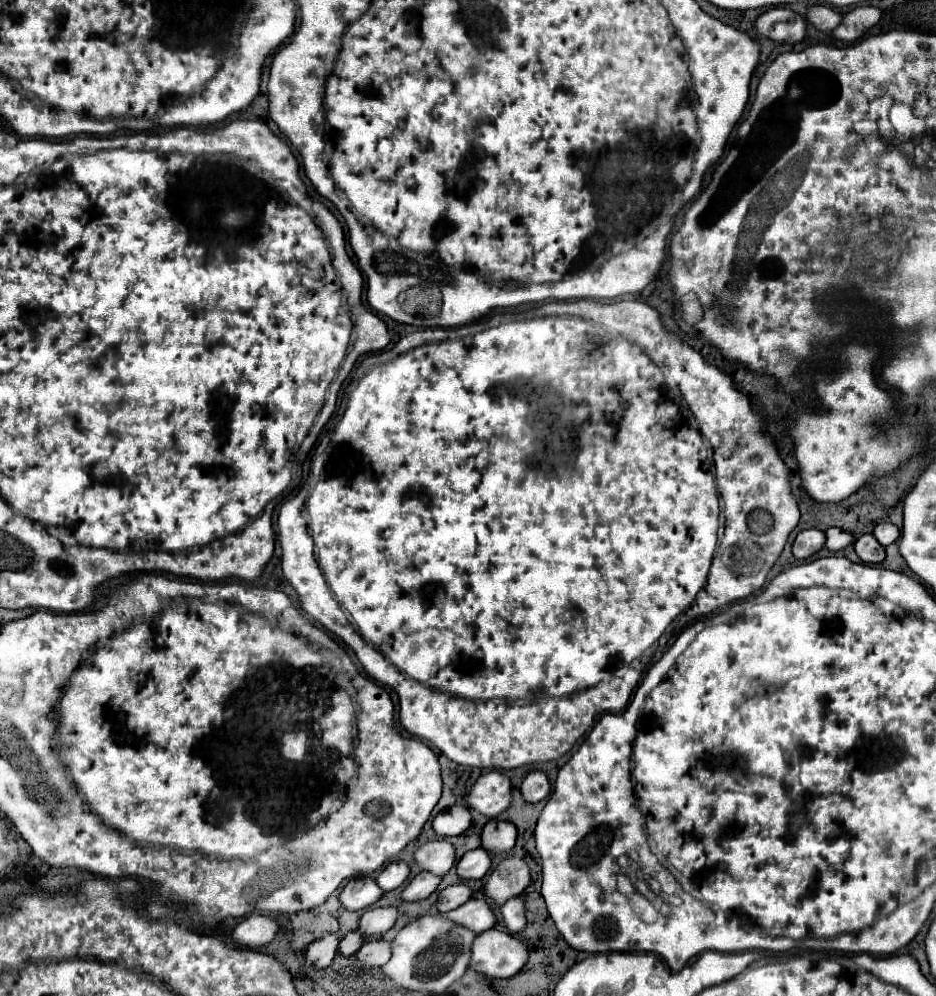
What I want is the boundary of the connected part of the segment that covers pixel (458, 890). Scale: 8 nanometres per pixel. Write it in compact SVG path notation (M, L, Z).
M459 883L459 885L451 885L447 889L443 889L439 893L439 901L437 901L437 909L441 913L447 913L451 909L457 909L459 905L467 903L469 899L473 897L473 889L465 883Z

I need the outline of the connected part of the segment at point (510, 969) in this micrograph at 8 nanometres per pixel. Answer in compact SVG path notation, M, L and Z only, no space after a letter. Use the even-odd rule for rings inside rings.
M487 929L479 933L471 949L471 967L483 975L507 979L519 973L529 959L529 947L511 933Z

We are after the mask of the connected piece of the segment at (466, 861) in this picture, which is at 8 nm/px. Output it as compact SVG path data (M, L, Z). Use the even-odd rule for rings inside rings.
M483 847L467 851L457 863L457 873L461 879L481 879L491 869L491 853Z

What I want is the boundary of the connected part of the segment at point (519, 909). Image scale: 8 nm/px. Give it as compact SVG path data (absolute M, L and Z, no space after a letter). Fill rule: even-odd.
M517 895L513 899L509 899L505 905L501 905L501 913L503 913L503 921L507 925L507 929L511 933L519 933L525 927L525 901L523 895Z

